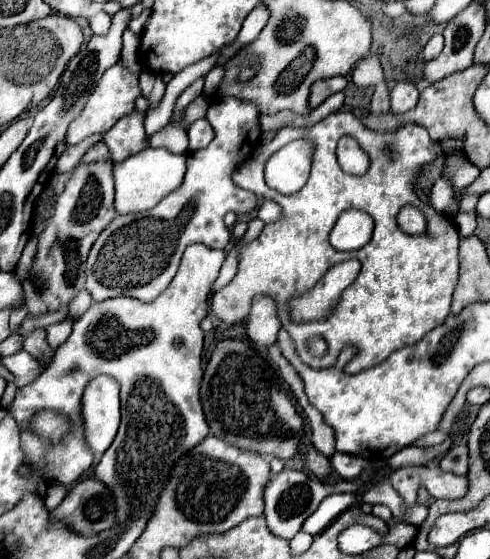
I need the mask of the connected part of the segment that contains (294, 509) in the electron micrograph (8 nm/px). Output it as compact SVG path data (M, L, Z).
M282 469L278 475L272 475L268 479L268 483L264 485L264 517L268 521L268 529L274 535L280 535L284 539L292 539L306 517L310 517L318 505L322 503L324 497L328 497L330 493L338 493L342 491L346 485L326 485L320 483L318 479L306 475L304 471L292 471L292 469Z

